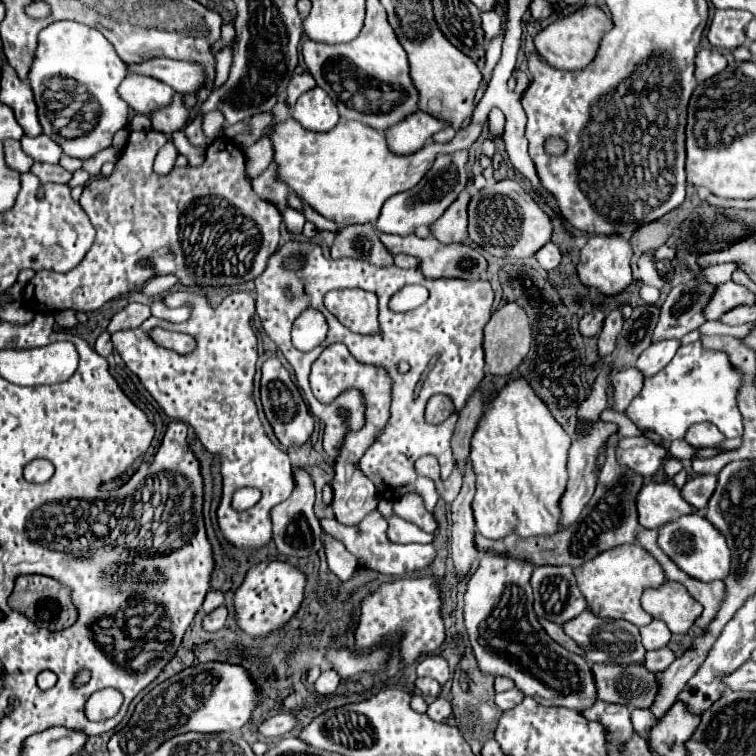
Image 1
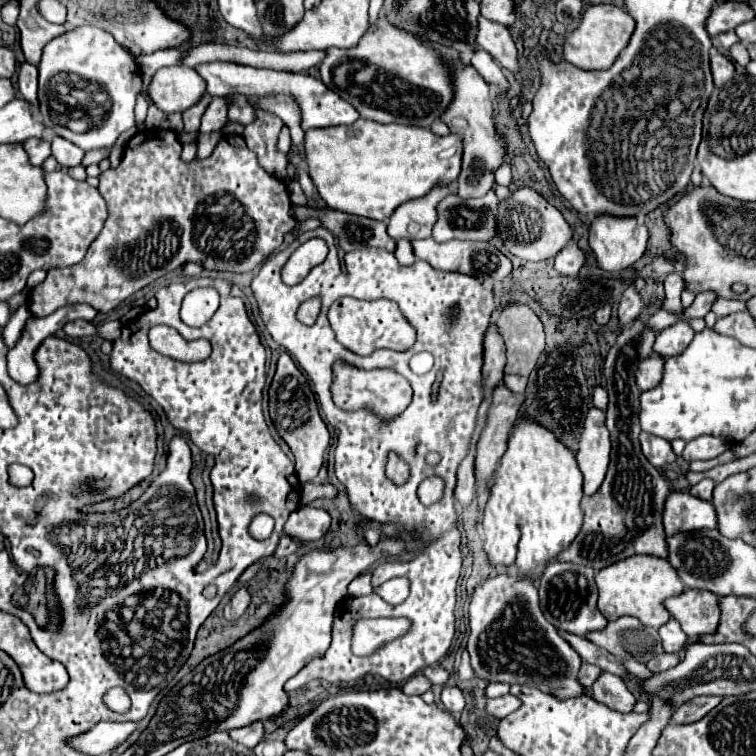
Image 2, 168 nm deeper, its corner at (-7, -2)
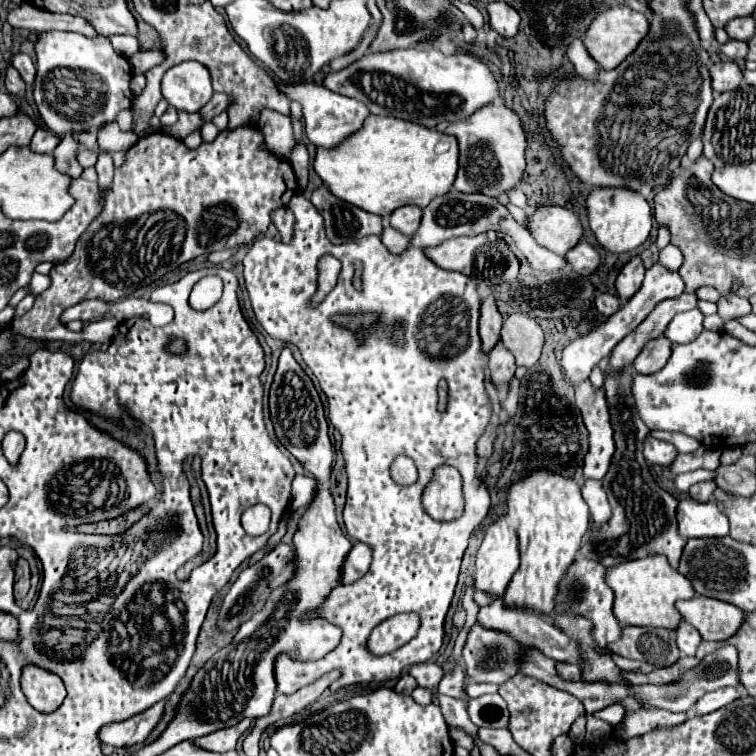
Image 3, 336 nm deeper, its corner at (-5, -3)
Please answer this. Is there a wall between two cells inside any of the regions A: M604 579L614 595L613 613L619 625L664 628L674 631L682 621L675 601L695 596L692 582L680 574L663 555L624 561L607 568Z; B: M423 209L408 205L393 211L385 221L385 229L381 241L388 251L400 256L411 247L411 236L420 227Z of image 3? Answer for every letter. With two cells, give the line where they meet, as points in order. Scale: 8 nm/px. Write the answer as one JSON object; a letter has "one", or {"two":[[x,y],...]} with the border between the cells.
{"A":"one","B":{"two":[[385,223],[389,223],[401,233],[410,236]]}}

